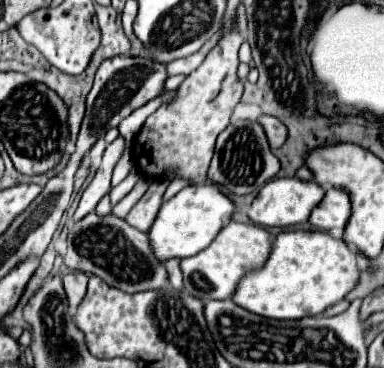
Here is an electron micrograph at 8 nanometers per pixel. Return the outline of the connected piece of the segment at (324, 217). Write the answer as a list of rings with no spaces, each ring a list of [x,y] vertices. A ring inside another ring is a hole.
[[[330,188],[324,196],[324,200],[314,208],[310,214],[310,224],[318,230],[344,230],[348,224],[348,216],[352,216],[352,202],[350,196],[342,190]]]

